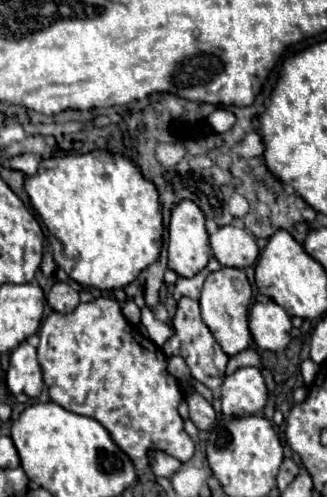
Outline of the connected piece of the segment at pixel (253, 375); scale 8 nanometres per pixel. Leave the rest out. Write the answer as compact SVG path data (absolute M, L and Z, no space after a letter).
M242 367L228 375L222 383L222 413L228 417L254 415L264 409L268 389L256 367Z

